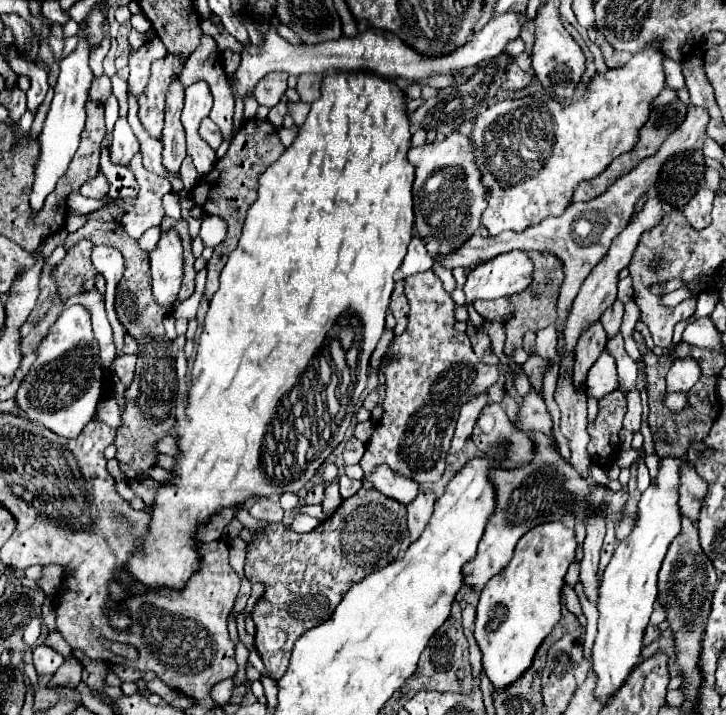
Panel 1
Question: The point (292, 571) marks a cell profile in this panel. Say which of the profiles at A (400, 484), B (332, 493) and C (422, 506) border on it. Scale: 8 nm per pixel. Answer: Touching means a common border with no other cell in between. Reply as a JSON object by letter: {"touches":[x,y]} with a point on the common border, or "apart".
{"A":{"touches":[389,497]},"B":{"touches":[336,508]},"C":{"touches":[406,520]}}

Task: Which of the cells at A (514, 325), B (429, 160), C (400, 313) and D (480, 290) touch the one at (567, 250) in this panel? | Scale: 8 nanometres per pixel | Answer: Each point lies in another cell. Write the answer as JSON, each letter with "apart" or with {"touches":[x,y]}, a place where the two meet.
{"A":{"touches":[562,271]},"B":{"touches":[457,247]},"C":"apart","D":{"touches":[506,252]}}

